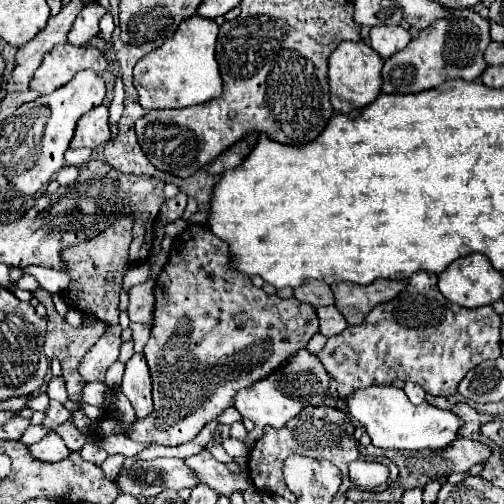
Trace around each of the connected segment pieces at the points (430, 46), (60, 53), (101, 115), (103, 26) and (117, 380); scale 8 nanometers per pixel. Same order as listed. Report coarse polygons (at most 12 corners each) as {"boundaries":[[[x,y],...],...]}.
{"boundaries":[[[464,8],[384,60],[382,92],[486,70],[490,20]],[[92,44],[52,48],[30,88],[50,94],[78,70],[108,66]],[[108,108],[86,112],[70,148],[98,148],[110,140]],[[107,12],[100,20],[100,32],[110,43],[115,25],[113,16]],[[114,362],[106,372],[104,384],[116,390],[122,384],[124,364]]]}

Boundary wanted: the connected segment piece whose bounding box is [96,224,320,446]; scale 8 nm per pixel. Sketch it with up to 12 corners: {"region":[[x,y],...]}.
{"region":[[174,238],[144,356],[154,412],[100,436],[178,446],[318,334],[310,304]]}

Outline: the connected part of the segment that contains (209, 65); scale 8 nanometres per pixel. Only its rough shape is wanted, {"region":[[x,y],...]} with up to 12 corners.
{"region":[[180,22],[134,68],[144,110],[222,92],[218,24]]}

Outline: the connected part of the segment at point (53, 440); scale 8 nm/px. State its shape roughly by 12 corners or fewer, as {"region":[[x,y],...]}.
{"region":[[50,432],[30,452],[44,462],[70,454],[64,440]]}

